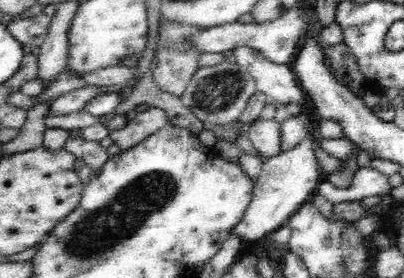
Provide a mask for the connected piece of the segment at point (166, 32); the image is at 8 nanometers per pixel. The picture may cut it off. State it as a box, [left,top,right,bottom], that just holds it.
[151,18,204,97]

